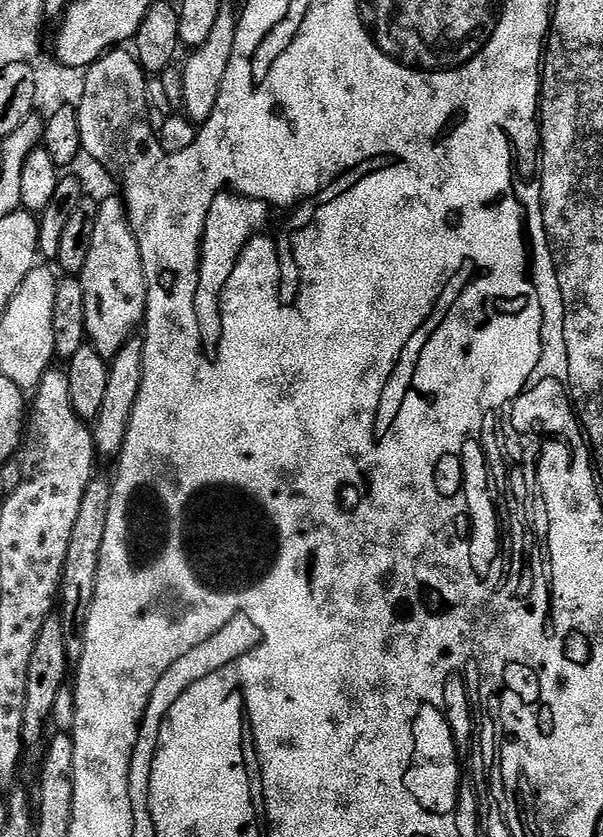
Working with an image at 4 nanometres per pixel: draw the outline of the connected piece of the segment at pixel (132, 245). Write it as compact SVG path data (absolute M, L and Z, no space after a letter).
M119 195L108 196L105 200L99 201L100 209L98 210L98 223L94 225L94 242L90 242L90 258L86 258L86 266L84 271L80 273L78 279L82 282L82 290L86 290L86 330L88 331L87 339L102 359L111 362L117 354L122 350L122 346L126 346L126 342L133 339L137 335L138 329L143 325L144 318L148 314L148 283L146 282L146 274L142 266L142 254L138 250L138 242L136 236L132 232L132 227L128 221L128 211L124 205L123 199Z

